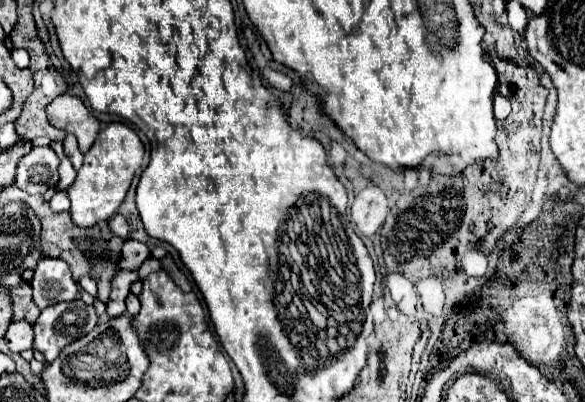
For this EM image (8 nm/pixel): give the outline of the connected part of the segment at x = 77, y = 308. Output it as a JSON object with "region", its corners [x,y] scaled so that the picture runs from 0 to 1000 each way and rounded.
{"region":[[[140,744],[106,749],[89,764],[79,764],[72,769],[65,799],[55,808],[55,868],[68,873],[79,903],[89,903],[116,853],[154,828],[164,803],[168,789],[161,779],[161,764],[147,759]]]}

